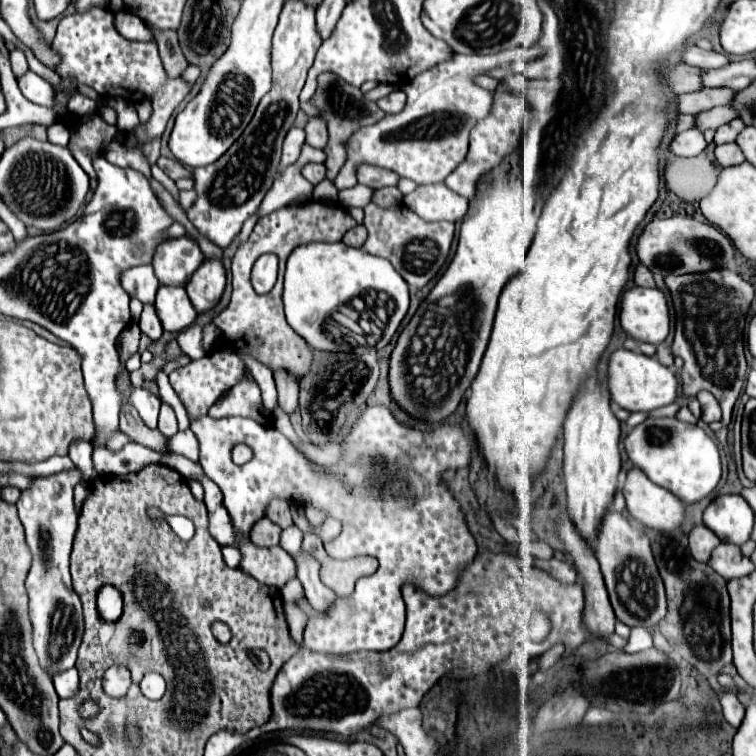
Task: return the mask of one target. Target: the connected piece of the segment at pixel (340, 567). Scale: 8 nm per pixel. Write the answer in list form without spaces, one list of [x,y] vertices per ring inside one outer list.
[[[313,534],[304,535],[303,551],[311,551],[313,557],[321,563],[320,579],[339,597],[349,597],[353,593],[355,581],[363,575],[371,575],[377,571],[375,557],[359,557],[349,561],[335,561],[327,553],[320,538]]]

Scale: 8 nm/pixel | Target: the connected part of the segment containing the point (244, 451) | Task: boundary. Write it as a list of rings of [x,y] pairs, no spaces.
[[[237,445],[233,449],[233,461],[235,463],[247,463],[253,459],[253,451],[247,445]]]

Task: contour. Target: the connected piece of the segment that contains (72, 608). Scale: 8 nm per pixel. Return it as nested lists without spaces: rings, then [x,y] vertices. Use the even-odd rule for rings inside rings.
[[[63,471],[45,479],[35,479],[33,489],[23,491],[17,509],[25,527],[27,545],[33,555],[33,565],[27,575],[25,587],[29,595],[29,615],[33,625],[33,643],[39,657],[39,665],[57,675],[71,669],[77,661],[77,649],[83,637],[83,613],[81,599],[71,587],[69,553],[73,535],[77,531],[77,515],[73,509],[73,487],[81,481],[81,471]]]

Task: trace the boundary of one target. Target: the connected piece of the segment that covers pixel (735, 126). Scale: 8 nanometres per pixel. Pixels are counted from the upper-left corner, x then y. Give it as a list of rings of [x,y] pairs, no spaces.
[[[733,119],[733,121],[729,121],[729,123],[725,123],[725,125],[721,125],[717,131],[715,131],[715,143],[717,145],[721,145],[721,143],[729,143],[729,141],[735,141],[737,139],[737,135],[743,131],[743,121],[741,119]]]

